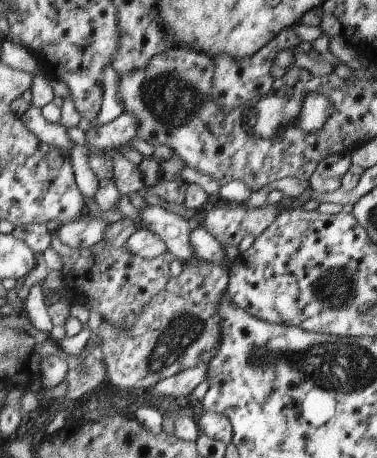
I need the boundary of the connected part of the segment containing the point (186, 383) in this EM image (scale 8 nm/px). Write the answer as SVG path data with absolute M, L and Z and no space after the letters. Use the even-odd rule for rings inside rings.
M198 364L194 368L182 370L168 378L159 380L149 391L154 396L186 396L190 394L202 380L206 379L207 364Z

